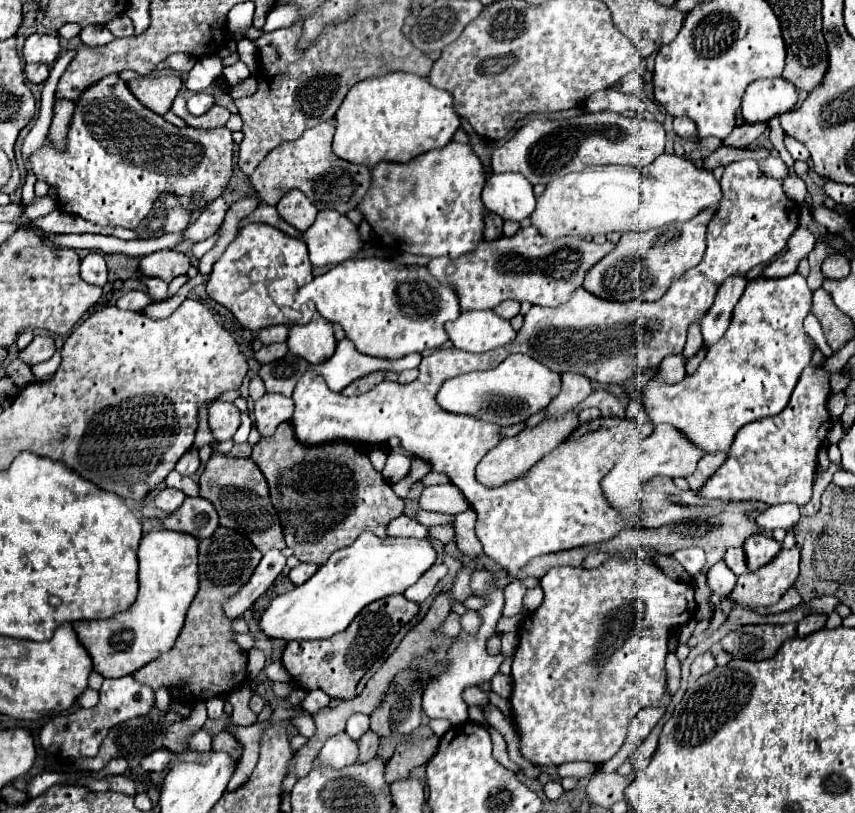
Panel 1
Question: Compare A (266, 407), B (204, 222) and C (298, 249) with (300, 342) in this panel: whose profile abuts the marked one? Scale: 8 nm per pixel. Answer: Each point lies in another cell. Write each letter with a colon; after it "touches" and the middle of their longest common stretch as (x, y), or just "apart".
A: apart
B: apart
C: touches (302, 323)

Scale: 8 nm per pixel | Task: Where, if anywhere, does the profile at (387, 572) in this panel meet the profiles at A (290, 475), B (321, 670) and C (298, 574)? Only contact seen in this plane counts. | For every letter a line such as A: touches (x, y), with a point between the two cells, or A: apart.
A: touches (353, 542)
B: touches (350, 621)
C: touches (308, 578)

